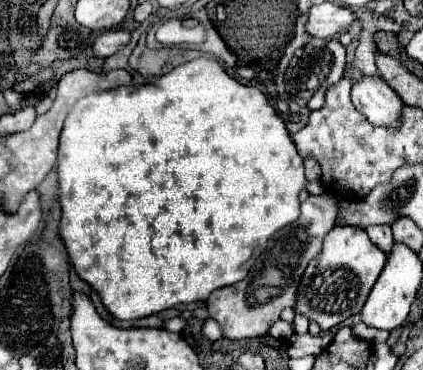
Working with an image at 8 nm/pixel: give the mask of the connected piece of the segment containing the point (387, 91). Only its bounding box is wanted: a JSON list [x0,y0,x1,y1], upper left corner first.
[352,77,402,127]

